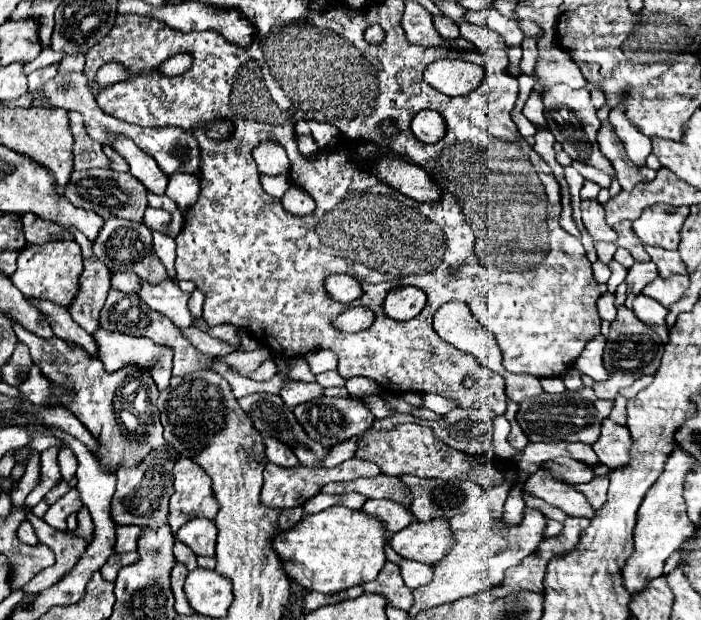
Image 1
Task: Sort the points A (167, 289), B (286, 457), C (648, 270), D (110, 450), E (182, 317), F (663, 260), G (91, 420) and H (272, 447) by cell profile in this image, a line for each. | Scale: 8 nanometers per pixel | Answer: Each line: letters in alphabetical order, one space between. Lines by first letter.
A E
B H
C
D G
F

